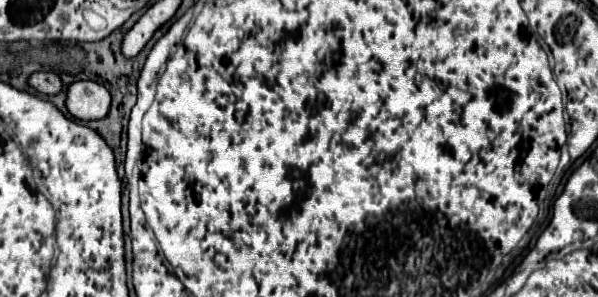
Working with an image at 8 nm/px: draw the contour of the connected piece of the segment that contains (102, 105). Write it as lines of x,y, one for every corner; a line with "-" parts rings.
76,81
66,91
66,109
78,121
102,119
110,107
110,93
96,81

